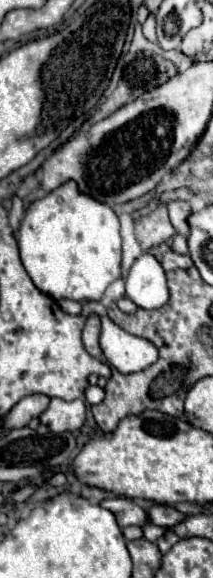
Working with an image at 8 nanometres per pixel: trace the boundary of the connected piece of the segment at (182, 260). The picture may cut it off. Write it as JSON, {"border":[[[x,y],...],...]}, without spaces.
{"border":[[[172,249],[166,251],[164,257],[162,257],[162,267],[166,271],[170,271],[170,269],[188,269],[190,265],[192,265],[190,255],[180,255],[180,253],[174,253]]]}

